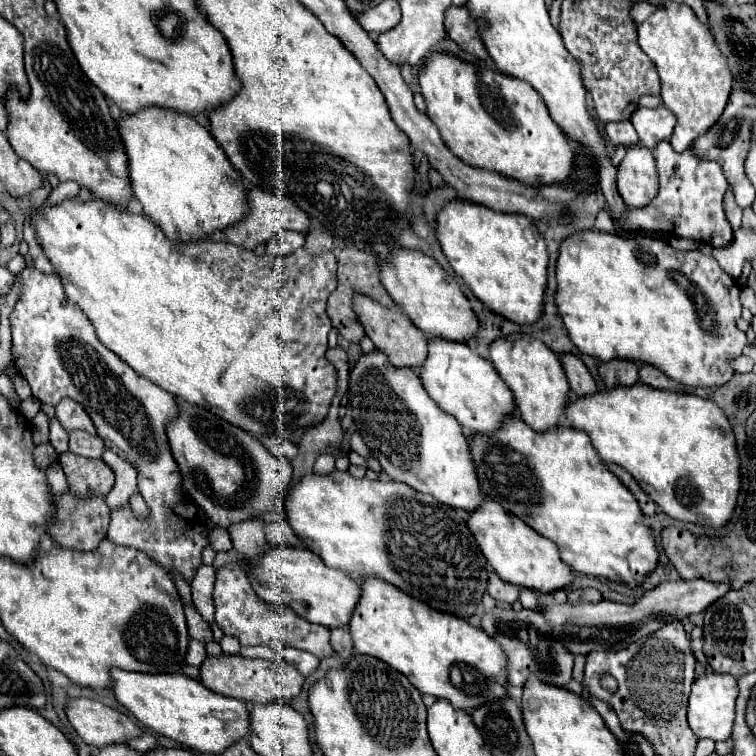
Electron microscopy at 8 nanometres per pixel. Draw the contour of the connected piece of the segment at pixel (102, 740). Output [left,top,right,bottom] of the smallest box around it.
[66,699,142,747]

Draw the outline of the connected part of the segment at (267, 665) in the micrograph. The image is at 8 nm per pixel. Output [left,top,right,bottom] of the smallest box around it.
[200,655,304,705]

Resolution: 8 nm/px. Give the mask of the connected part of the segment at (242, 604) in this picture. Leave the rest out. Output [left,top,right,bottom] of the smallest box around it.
[214,559,334,659]

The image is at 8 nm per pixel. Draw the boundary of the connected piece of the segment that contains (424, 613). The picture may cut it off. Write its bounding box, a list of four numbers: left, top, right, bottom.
[350,579,508,709]

